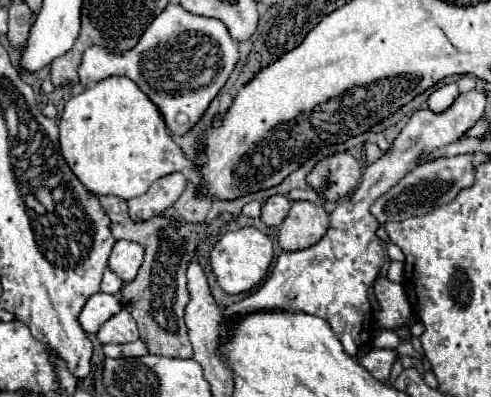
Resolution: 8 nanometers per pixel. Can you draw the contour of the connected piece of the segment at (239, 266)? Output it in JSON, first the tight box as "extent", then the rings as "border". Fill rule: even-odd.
{"extent":[210,227,274,293],"border":[[[242,227],[236,231],[226,231],[216,247],[210,253],[210,263],[212,271],[220,283],[220,287],[230,293],[246,293],[252,291],[254,287],[260,285],[260,281],[266,277],[268,267],[272,263],[274,251],[272,251],[272,241],[268,235],[260,233],[256,227]]]}

